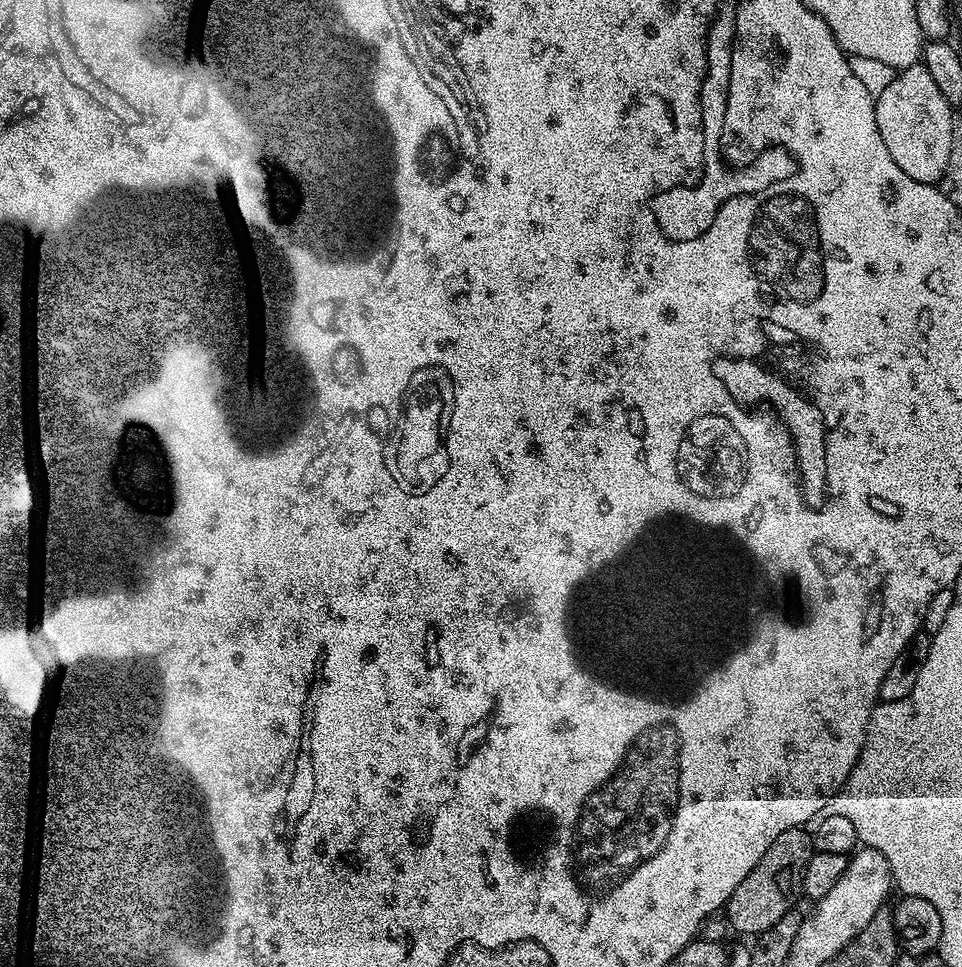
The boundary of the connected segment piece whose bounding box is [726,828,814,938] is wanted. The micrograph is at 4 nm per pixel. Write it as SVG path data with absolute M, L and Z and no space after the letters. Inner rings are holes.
M804 828L782 830L782 834L770 842L770 850L762 854L758 866L754 866L754 870L742 878L738 890L730 894L726 905L729 926L736 932L745 932L748 938L755 938L761 932L770 930L782 914L793 911L797 907L796 895L801 895L806 866L813 851L812 837Z

